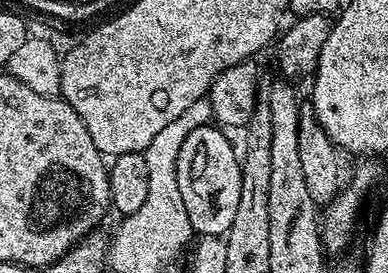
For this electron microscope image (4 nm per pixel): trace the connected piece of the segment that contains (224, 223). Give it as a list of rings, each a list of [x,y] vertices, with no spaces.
[[[194,126],[192,129],[184,132],[183,138],[180,140],[177,148],[177,192],[183,197],[183,209],[187,209],[187,217],[191,221],[194,232],[201,237],[224,237],[228,235],[231,229],[231,221],[235,221],[235,212],[239,205],[239,181],[241,180],[241,161],[239,158],[238,148],[233,148],[233,143],[228,139],[226,132],[220,126],[213,127]]]

